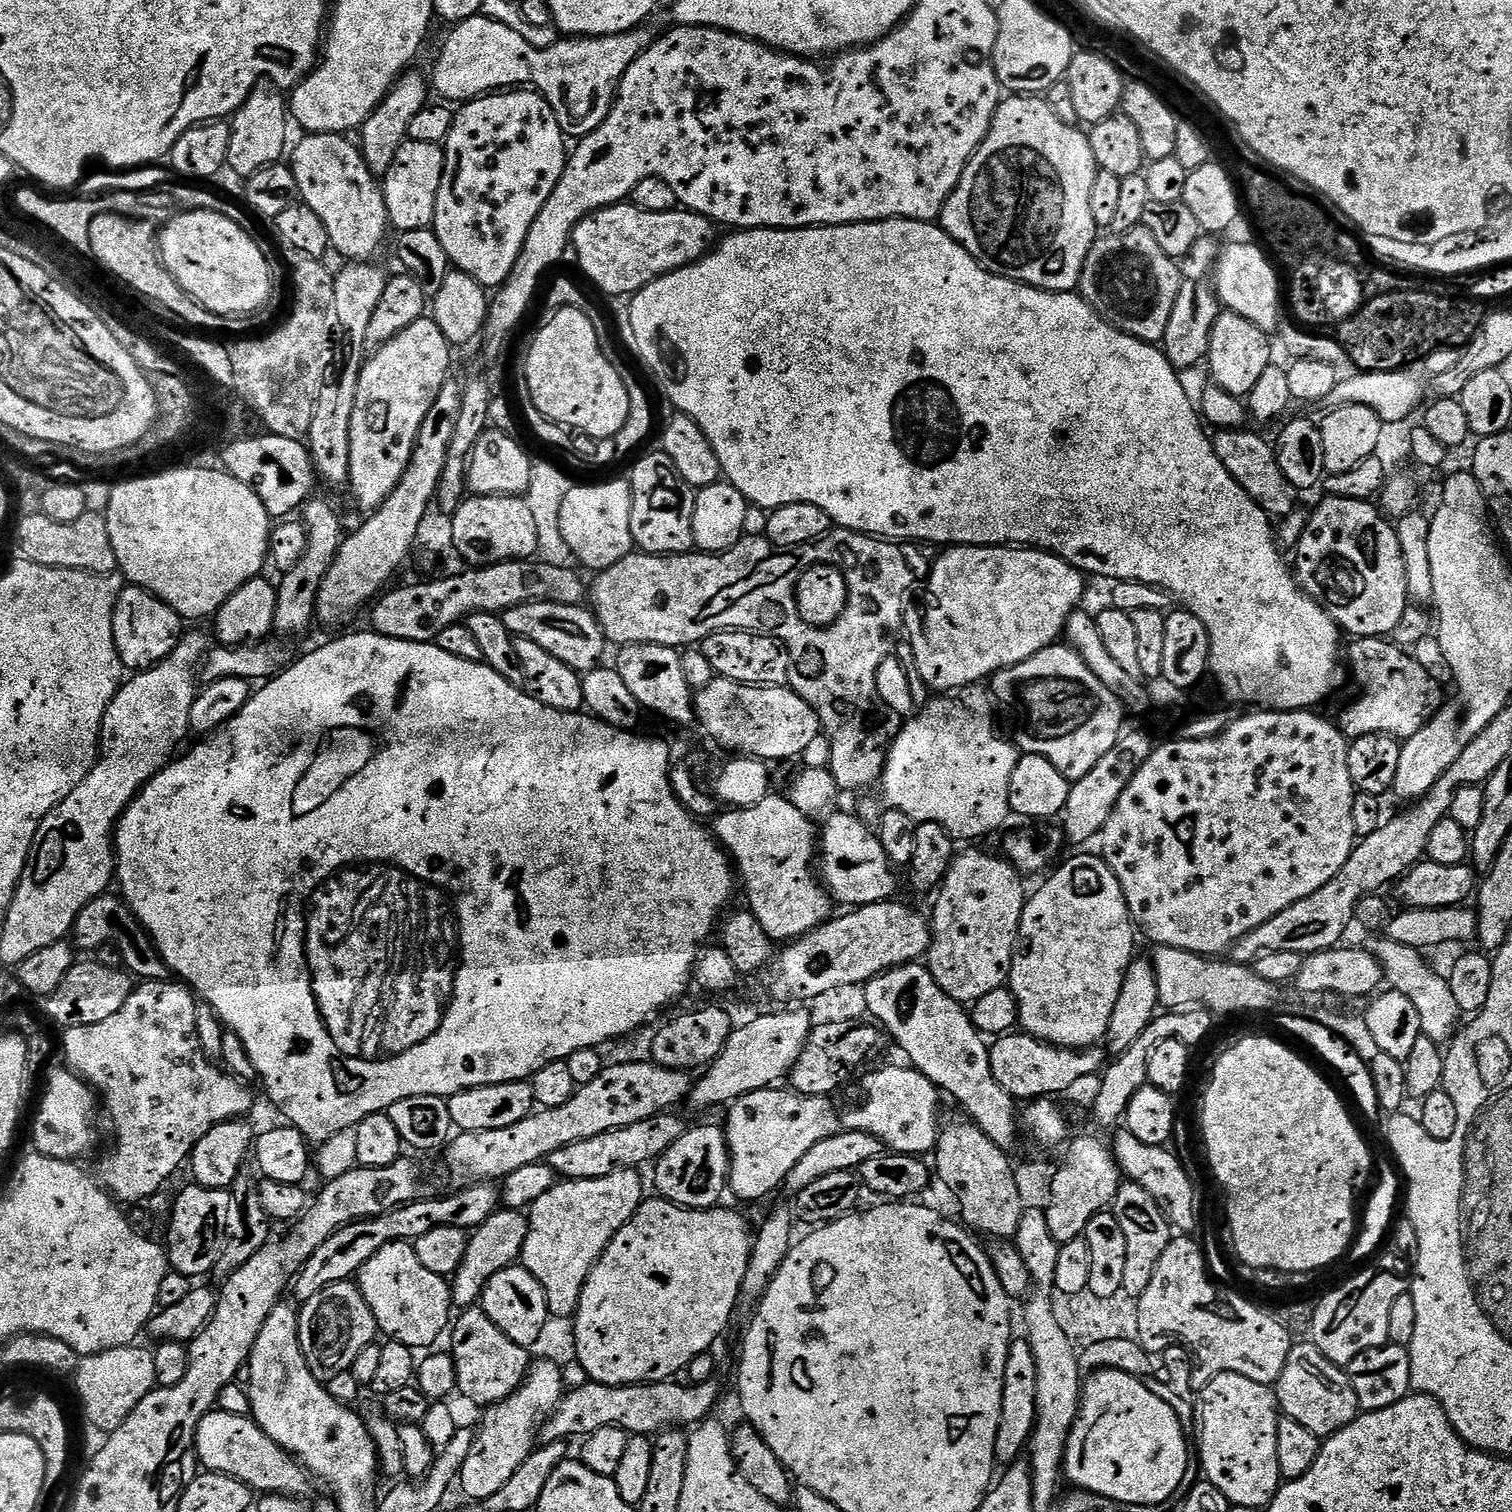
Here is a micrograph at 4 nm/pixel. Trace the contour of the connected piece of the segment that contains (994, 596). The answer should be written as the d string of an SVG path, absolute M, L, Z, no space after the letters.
M965 544L948 546L932 564L928 585L924 588L924 605L917 612L905 611L904 628L912 643L916 659L914 672L936 694L952 694L987 681L997 672L1026 658L1034 658L1042 650L1061 639L1069 612L1081 607L1085 573L1047 550L1031 546L981 546Z

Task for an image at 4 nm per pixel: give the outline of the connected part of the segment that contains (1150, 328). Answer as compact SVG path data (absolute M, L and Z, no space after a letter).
M1143 226L1134 230L1126 230L1125 232L1109 231L1107 234L1101 235L1092 243L1090 254L1086 254L1086 266L1080 275L1080 283L1078 285L1079 295L1098 313L1107 324L1112 324L1118 330L1122 330L1126 334L1130 334L1134 338L1144 340L1148 344L1159 345L1166 334L1166 326L1170 326L1170 313L1174 311L1174 302L1178 302L1178 290L1180 289L1180 266L1179 263L1170 254L1166 254L1166 250L1162 250L1162 246L1158 246L1154 234L1150 234L1150 230L1146 230Z

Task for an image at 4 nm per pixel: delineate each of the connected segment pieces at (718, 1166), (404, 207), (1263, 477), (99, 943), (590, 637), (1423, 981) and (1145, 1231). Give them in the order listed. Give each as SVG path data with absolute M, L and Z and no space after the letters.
M704 1124L701 1128L689 1127L682 1138L678 1138L678 1142L674 1142L674 1146L670 1146L670 1150L666 1150L666 1154L662 1154L660 1159L655 1161L655 1168L656 1188L660 1191L657 1193L663 1199L669 1200L671 1204L677 1204L680 1208L693 1210L717 1207L721 1203L720 1195L729 1187L728 1173L732 1170L732 1155L728 1153L725 1129L721 1125L719 1128L716 1124Z
M407 139L394 158L394 166L382 177L388 223L397 233L427 228L436 213L438 186L442 186L444 150L439 144Z
M1247 427L1230 428L1220 430L1215 433L1212 445L1226 470L1258 502L1258 506L1272 518L1283 518L1297 511L1296 496L1298 490L1286 479L1286 474L1282 474L1282 466L1278 466L1275 447L1268 444L1256 432L1247 432Z
M105 894L94 898L76 916L70 933L75 947L77 949L85 948L88 954L92 954L100 947L113 944L121 952L124 959L123 967L133 977L139 978L141 981L169 979L170 973L166 962L161 958L160 951L156 948L148 931L140 925L140 919L132 911L132 907L119 895L112 895Z
M531 600L529 604L514 606L502 614L506 622L506 630L512 632L513 637L530 638L542 646L542 650L550 650L558 662L566 662L578 673L591 672L601 663L604 656L606 641L600 623L587 607L575 604L549 604L546 600Z
M1381 938L1370 946L1372 954L1383 967L1389 987L1404 997L1410 998L1418 1012L1421 1035L1439 1044L1446 1044L1456 1035L1462 1013L1454 994L1451 993L1447 977L1434 969L1424 960L1419 949L1403 946L1387 938Z
M1126 1180L1121 1183L1112 1203L1112 1211L1118 1217L1119 1225L1122 1226L1122 1232L1126 1237L1126 1267L1121 1291L1139 1299L1142 1291L1149 1286L1150 1278L1154 1274L1154 1266L1157 1265L1158 1258L1169 1245L1174 1232L1154 1198L1132 1181Z

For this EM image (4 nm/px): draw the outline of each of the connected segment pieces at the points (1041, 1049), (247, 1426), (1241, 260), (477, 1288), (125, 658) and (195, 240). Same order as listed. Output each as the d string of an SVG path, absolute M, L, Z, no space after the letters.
M1009 1034L999 1037L991 1045L990 1066L994 1070L994 1078L998 1078L998 1086L1002 1086L1002 1090L1006 1090L1006 1094L1010 1094L1012 1099L1017 1102L1031 1102L1033 1100L1059 1097L1059 1092L1074 1087L1079 1080L1084 1080L1087 1076L1094 1075L1093 1077L1095 1077L1105 1067L1106 1059L1104 1060L1104 1056L1106 1057L1106 1052L1103 1047L1057 1048L1055 1044L1046 1044L1044 1041L1035 1040L1033 1036L1027 1034L1016 1035Z
M221 1410L207 1412L196 1431L196 1459L201 1469L233 1476L260 1494L300 1498L310 1481L308 1469L267 1436L251 1415L239 1416Z
M1232 244L1229 248L1227 245L1221 251L1220 260L1216 263L1214 283L1220 303L1227 311L1246 318L1246 322L1254 322L1258 330L1272 334L1282 323L1280 316L1282 280L1281 277L1280 280L1276 277L1276 272L1272 269L1273 261L1266 255L1265 249L1257 244Z
M498 1210L469 1237L469 1250L464 1261L451 1277L452 1303L457 1309L464 1310L475 1305L484 1295L486 1282L498 1274L498 1270L513 1267L524 1255L524 1243L528 1234L528 1217L520 1210Z
M135 586L123 588L120 597L116 599L112 625L114 646L125 669L133 673L142 672L145 668L153 668L158 662L165 660L178 646L182 635L180 624L182 625L182 617L147 588Z
M210 210L178 212L158 232L158 255L166 270L208 312L218 318L256 312L272 296L272 272L252 232Z

